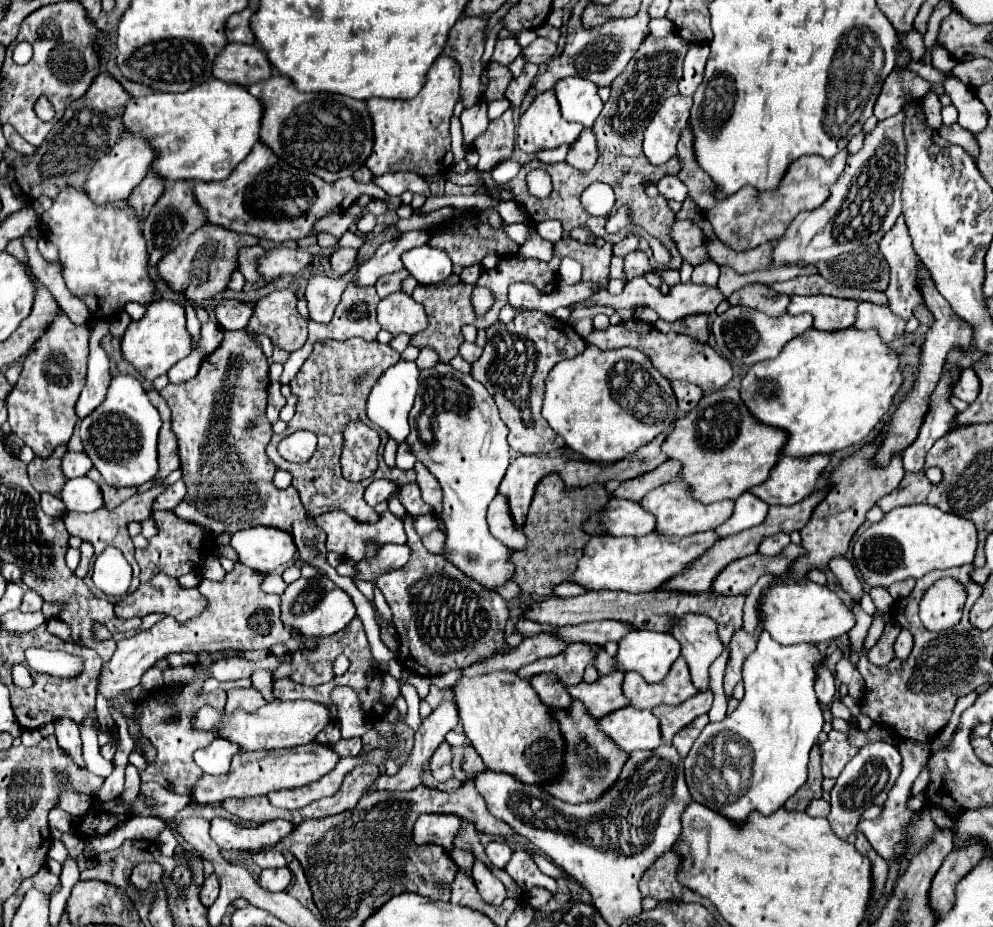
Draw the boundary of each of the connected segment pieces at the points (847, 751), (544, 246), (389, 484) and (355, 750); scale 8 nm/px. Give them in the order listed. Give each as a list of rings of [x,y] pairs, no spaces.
[[[834,729],[828,733],[827,742],[823,742],[821,746],[823,746],[821,766],[825,778],[837,778],[849,760],[858,752],[857,747],[849,744],[847,736]]]
[[[531,232],[527,242],[519,248],[516,256],[524,258],[539,258],[545,262],[553,260],[553,244],[543,240],[537,232]]]
[[[385,478],[373,480],[373,484],[367,486],[367,490],[365,490],[365,500],[367,500],[371,506],[375,506],[377,502],[387,500],[387,498],[389,498],[391,494],[395,494],[395,492],[397,492],[397,484],[395,484],[393,480],[385,480]]]
[[[349,738],[349,740],[339,740],[337,744],[333,744],[331,748],[337,750],[337,754],[341,756],[355,756],[361,752],[361,738]]]

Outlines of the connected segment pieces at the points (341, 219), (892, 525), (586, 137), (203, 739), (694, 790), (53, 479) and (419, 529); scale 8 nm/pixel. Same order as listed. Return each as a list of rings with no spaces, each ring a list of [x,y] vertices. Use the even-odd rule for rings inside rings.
[[[343,212],[343,214],[329,214],[329,216],[323,216],[323,218],[315,220],[311,234],[317,236],[319,232],[329,232],[329,234],[341,238],[341,234],[349,228],[351,222],[353,222],[353,218],[346,212]]]
[[[913,504],[913,506],[901,506],[885,514],[885,518],[877,524],[871,524],[857,540],[853,546],[853,556],[857,562],[857,568],[861,572],[861,578],[869,586],[889,586],[893,582],[905,580],[905,578],[921,578],[931,570],[945,570],[953,566],[963,566],[971,564],[973,556],[977,550],[977,528],[971,520],[955,516],[955,514],[945,514],[937,506],[929,504]]]
[[[583,128],[579,140],[567,152],[567,164],[577,170],[589,170],[597,162],[597,142],[591,128]]]
[[[199,652],[199,662],[195,664],[197,676],[189,682],[185,682],[183,686],[175,688],[175,686],[161,686],[157,690],[153,690],[153,696],[147,696],[137,712],[139,718],[139,726],[141,732],[151,740],[151,744],[157,748],[157,760],[153,766],[147,766],[145,772],[141,772],[141,782],[159,782],[161,786],[169,788],[171,792],[177,794],[187,794],[193,792],[193,784],[203,776],[201,768],[193,762],[193,752],[197,748],[205,748],[205,744],[213,742],[217,738],[217,732],[207,732],[207,730],[197,730],[195,728],[195,716],[197,710],[203,706],[213,706],[217,710],[225,708],[225,692],[203,692],[203,682],[207,678],[211,678],[211,666],[217,660],[213,658],[211,652]]]
[[[763,632],[759,636],[757,648],[743,662],[743,700],[721,722],[709,722],[695,740],[689,756],[685,758],[687,786],[695,802],[735,822],[743,822],[751,810],[761,810],[761,814],[773,814],[785,804],[789,796],[793,796],[793,792],[797,792],[797,788],[807,780],[809,750],[817,742],[825,722],[823,710],[815,696],[815,680],[821,666],[823,656],[815,644],[781,646],[771,638],[769,632]],[[729,766],[735,768],[733,778],[723,776],[723,768]]]
[[[66,445],[57,446],[51,456],[35,456],[28,465],[29,480],[39,492],[51,492],[59,496],[61,484],[65,482],[65,476],[61,472],[61,460],[66,451]]]
[[[433,514],[413,516],[413,526],[415,526],[415,532],[423,538],[423,536],[439,530],[439,520],[437,520],[437,516],[433,516]]]

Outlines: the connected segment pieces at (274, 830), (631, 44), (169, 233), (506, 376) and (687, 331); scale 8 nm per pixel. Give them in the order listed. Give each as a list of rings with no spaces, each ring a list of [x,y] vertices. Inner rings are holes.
[[[227,818],[211,820],[211,838],[221,850],[261,850],[273,848],[283,838],[291,836],[295,826],[289,820],[269,820],[255,828],[241,828]]]
[[[581,2],[575,6],[569,24],[567,24],[567,44],[565,50],[559,58],[549,62],[549,68],[545,74],[539,76],[537,84],[529,90],[529,96],[523,100],[521,104],[521,112],[531,104],[533,96],[545,90],[551,90],[555,86],[555,82],[559,78],[567,78],[567,76],[585,76],[591,82],[595,82],[597,86],[611,86],[611,82],[625,70],[625,66],[629,64],[629,60],[633,58],[633,54],[637,52],[637,48],[641,46],[641,42],[649,36],[649,14],[647,14],[645,4],[641,4],[641,10],[631,16],[631,18],[611,18],[609,22],[601,24],[601,26],[593,26],[593,28],[583,28],[581,24]]]
[[[177,180],[171,182],[163,196],[157,200],[157,204],[151,208],[149,216],[143,222],[143,236],[147,240],[147,250],[149,250],[149,264],[157,264],[169,250],[173,250],[181,240],[185,240],[189,234],[193,234],[197,228],[201,228],[207,222],[207,216],[203,208],[197,204],[193,196],[195,180]]]
[[[519,312],[515,316],[513,322],[503,324],[501,320],[497,320],[495,324],[491,324],[491,328],[487,330],[487,344],[483,348],[483,354],[479,360],[473,362],[473,370],[471,376],[475,380],[479,380],[495,398],[495,404],[501,412],[503,422],[509,426],[509,446],[519,452],[519,454],[547,454],[551,450],[559,450],[565,446],[563,438],[553,432],[545,420],[541,418],[541,400],[543,400],[543,392],[545,392],[545,378],[549,374],[549,370],[567,358],[577,356],[579,352],[583,352],[587,348],[587,342],[575,332],[575,328],[563,320],[557,320],[549,314],[543,312]]]
[[[701,314],[701,316],[687,316],[685,320],[681,320],[681,324],[667,324],[667,322],[659,320],[655,326],[661,332],[679,332],[679,334],[691,336],[693,340],[697,340],[701,344],[707,344],[709,342],[709,328],[707,328],[707,324],[709,324],[707,314]]]

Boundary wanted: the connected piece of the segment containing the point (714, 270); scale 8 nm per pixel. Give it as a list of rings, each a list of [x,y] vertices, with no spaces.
[[[709,260],[705,264],[699,264],[693,270],[691,282],[693,284],[705,284],[705,286],[717,286],[717,278],[719,278],[719,266]]]

